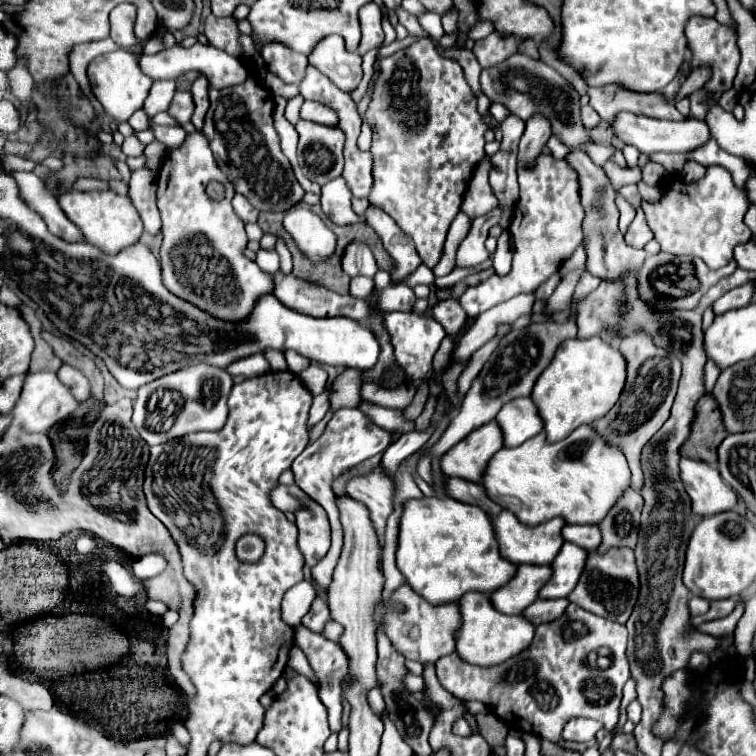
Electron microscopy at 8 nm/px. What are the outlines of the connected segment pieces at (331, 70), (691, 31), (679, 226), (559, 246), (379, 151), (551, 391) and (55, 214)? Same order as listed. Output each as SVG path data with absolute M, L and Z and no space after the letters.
M328 35L320 39L308 55L308 63L318 67L318 71L322 71L346 93L354 91L362 79L362 57L358 53L346 51L344 39L340 35Z
M690 17L686 23L686 39L688 49L692 53L690 59L690 71L698 67L710 67L710 79L702 87L708 95L718 97L724 91L732 89L732 81L736 77L736 69L740 65L740 47L738 47L738 31L734 25L722 25L714 17Z
M710 165L706 167L706 175L694 183L686 183L682 177L670 177L660 187L662 197L658 201L642 201L640 205L662 251L672 255L696 255L708 267L718 269L730 263L736 245L750 241L752 233L742 221L748 211L748 199L734 185L728 169Z
M540 155L532 169L518 167L520 199L514 207L510 221L510 235L514 245L512 271L508 275L492 275L476 287L470 287L458 301L468 317L480 315L490 307L504 303L520 293L532 293L540 283L544 283L552 273L556 273L564 259L580 245L584 233L580 231L580 221L584 221L584 209L580 203L580 181L576 169L552 155Z
M430 37L426 39L420 39L420 43L414 43L402 51L396 51L394 55L386 57L380 61L380 77L376 79L376 85L374 85L374 91L372 91L372 99L370 99L370 105L366 109L366 123L372 127L372 147L370 147L370 153L372 153L372 177L374 177L374 183L372 183L372 191L368 195L368 201L372 207L378 207L382 211L386 211L396 223L398 227L412 237L412 241L416 243L416 251L422 259L422 263L430 269L434 269L438 265L438 261L442 259L442 253L444 253L444 241L446 241L446 233L450 229L450 223L454 221L454 217L458 215L460 211L460 203L462 203L462 197L464 197L464 191L476 171L476 165L478 161L484 157L484 131L486 131L486 125L480 121L480 115L476 111L476 97L470 89L470 85L466 83L464 79L464 73L460 69L460 65L454 61L454 59L446 59L442 55L436 53L434 49L434 43Z
M600 337L590 339L570 339L558 347L556 357L552 359L550 367L542 371L538 377L532 401L538 407L538 415L544 421L546 441L554 443L566 439L576 427L592 423L606 415L610 407L618 401L626 381L626 361L622 359L620 351L608 345Z
M12 173L12 177L18 183L20 197L24 199L24 203L30 209L38 211L38 215L42 215L50 233L54 233L56 237L66 239L66 241L82 241L82 233L78 233L78 227L74 227L74 223L70 223L66 219L66 215L62 213L60 205L54 199L54 195L50 195L50 191L46 191L40 177L36 177L34 173Z

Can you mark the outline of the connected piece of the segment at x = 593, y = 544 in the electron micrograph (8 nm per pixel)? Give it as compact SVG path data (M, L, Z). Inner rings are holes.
M564 525L562 529L564 541L570 541L586 551L594 551L600 545L600 535L596 525Z

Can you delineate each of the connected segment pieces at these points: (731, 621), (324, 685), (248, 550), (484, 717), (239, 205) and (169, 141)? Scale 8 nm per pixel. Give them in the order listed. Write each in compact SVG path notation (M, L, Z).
M736 605L736 609L728 617L706 621L706 623L698 625L698 629L704 631L704 633L708 633L708 635L712 635L712 637L718 637L718 639L732 637L734 635L734 629L736 629L736 623L742 617L742 609L744 609L744 605Z
M298 625L296 631L294 631L294 643L304 651L304 655L308 657L310 661L310 667L314 669L316 673L316 679L318 679L318 695L320 695L320 701L324 703L324 707L328 709L328 723L330 723L330 729L332 731L340 731L342 723L340 723L340 715L342 715L342 677L346 675L346 655L342 651L342 647L338 647L338 643L334 641L328 641L324 639L322 635L318 633L312 633L308 631L304 625Z
M244 535L240 539L240 549L244 549L244 561L258 561L264 551L264 543L258 535Z
M488 711L488 713L478 713L478 715L476 715L476 723L478 723L478 729L480 729L482 737L486 739L486 743L488 743L492 749L504 745L506 735L508 735L508 729L506 729L504 721L498 719L492 711Z
M236 193L234 199L232 199L232 207L234 207L234 213L236 213L244 223L256 223L258 211L256 211L254 207L250 207L250 203L246 201L244 195Z
M154 125L152 131L154 131L154 135L156 135L156 141L160 141L160 143L166 147L166 151L178 149L178 147L184 143L186 135L188 135L184 129L164 127L164 125Z

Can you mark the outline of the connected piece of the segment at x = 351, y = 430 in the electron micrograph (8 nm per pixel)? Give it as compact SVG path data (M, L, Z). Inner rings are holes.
M344 407L344 409L338 409L334 411L332 419L328 421L324 433L314 441L310 443L292 463L292 473L296 477L296 485L302 487L312 499L316 499L318 503L322 503L324 511L328 513L328 519L330 519L330 525L332 525L332 547L330 551L326 553L326 559L322 559L318 565L314 565L312 569L312 581L316 583L316 587L320 591L328 591L328 583L332 579L332 573L334 573L334 567L338 563L338 557L342 553L342 525L338 521L338 507L336 507L336 501L334 501L334 493L332 493L332 481L346 469L362 463L364 459L384 451L386 447L390 445L390 431L374 425L360 409L350 409L350 407Z

